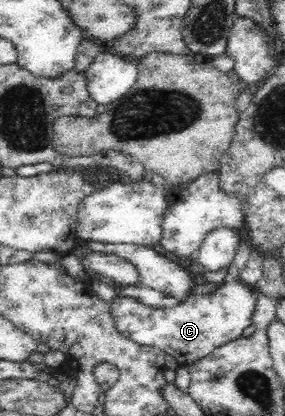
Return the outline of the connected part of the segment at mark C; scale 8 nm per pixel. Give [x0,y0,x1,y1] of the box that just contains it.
[109,229,258,366]

